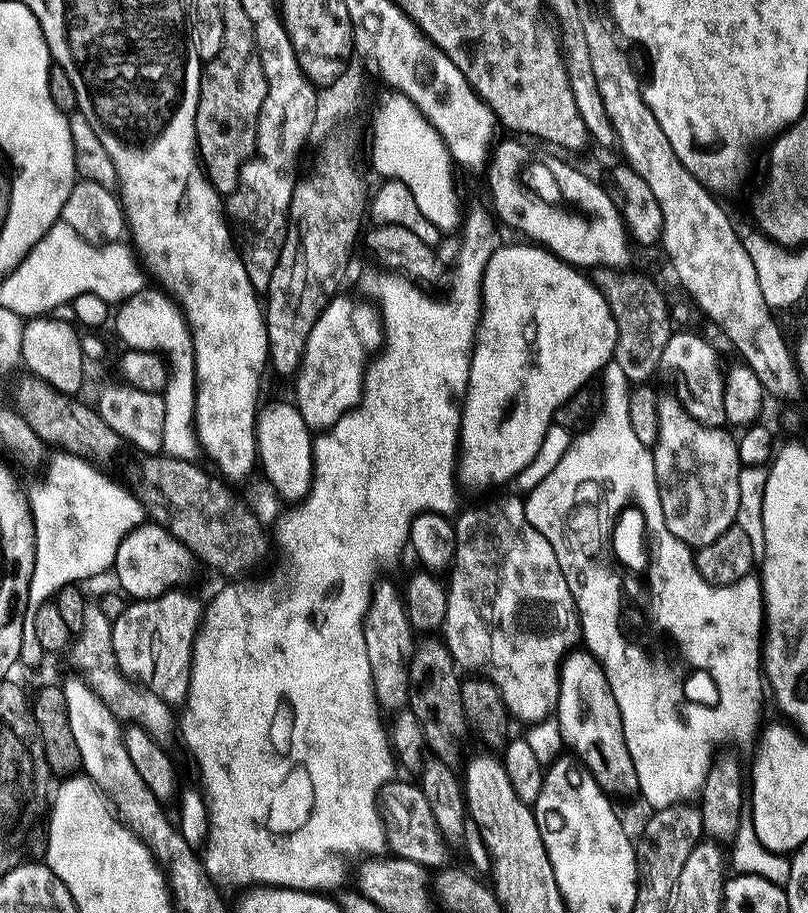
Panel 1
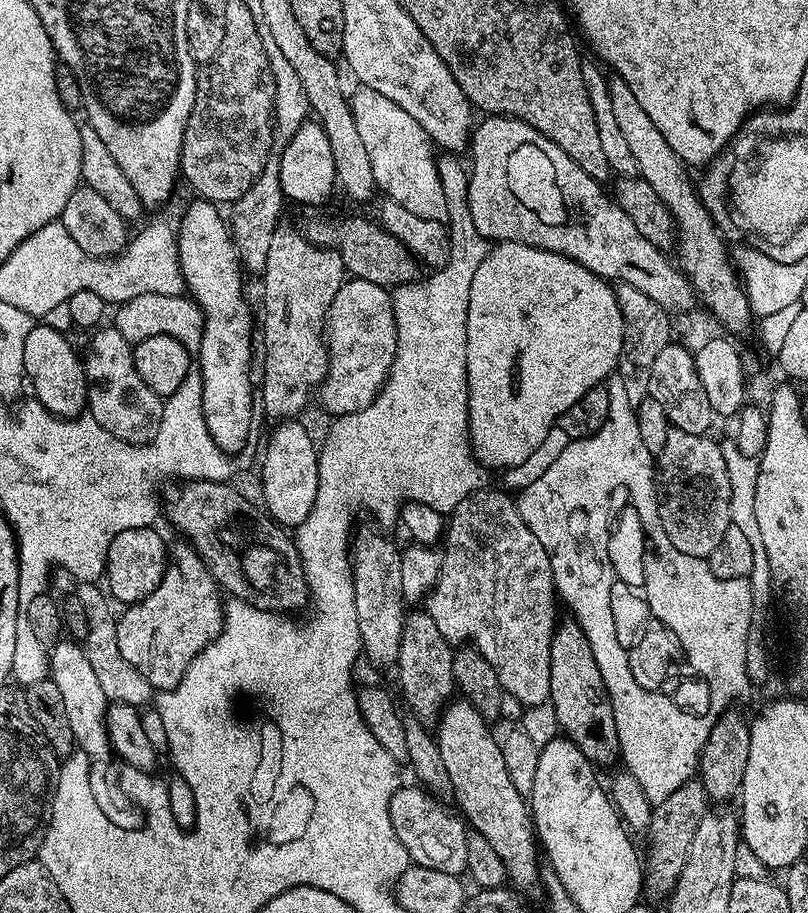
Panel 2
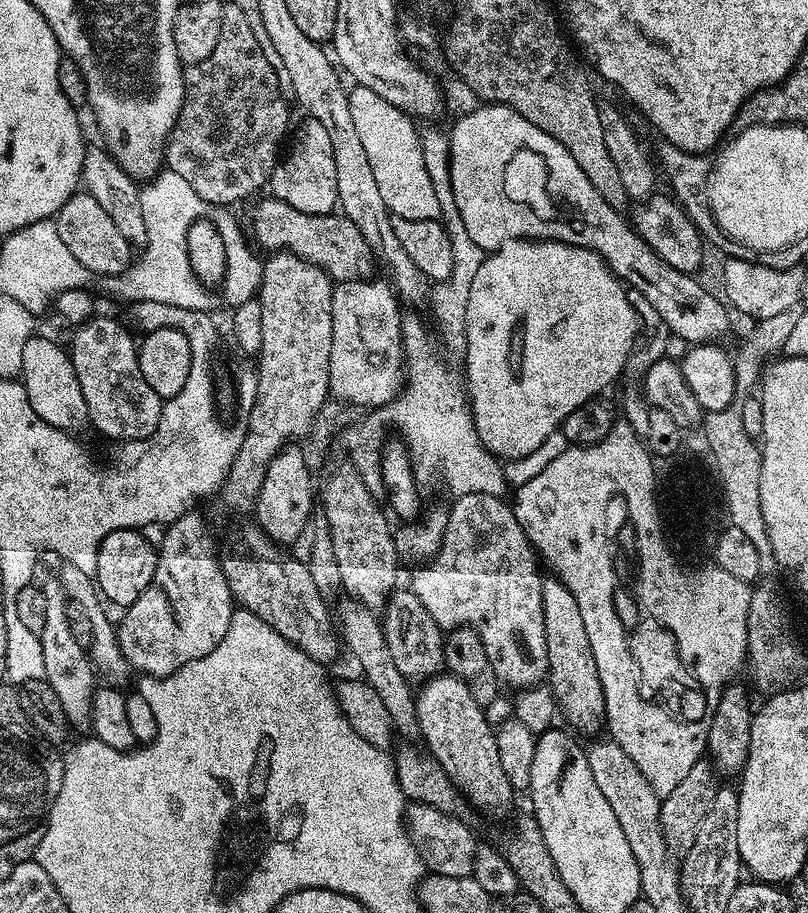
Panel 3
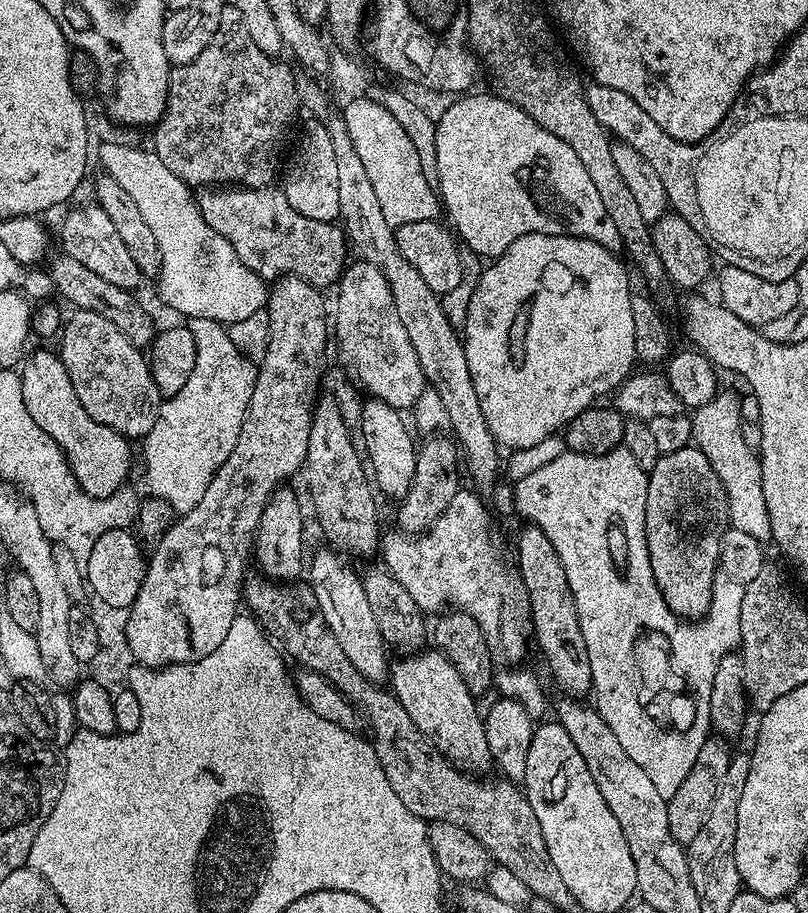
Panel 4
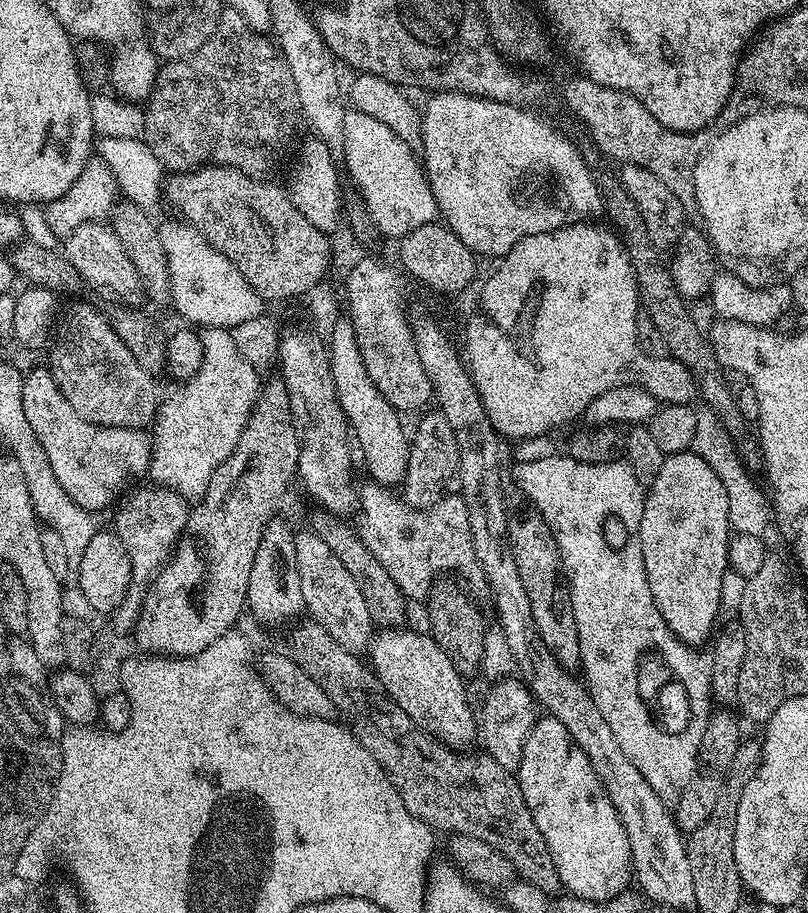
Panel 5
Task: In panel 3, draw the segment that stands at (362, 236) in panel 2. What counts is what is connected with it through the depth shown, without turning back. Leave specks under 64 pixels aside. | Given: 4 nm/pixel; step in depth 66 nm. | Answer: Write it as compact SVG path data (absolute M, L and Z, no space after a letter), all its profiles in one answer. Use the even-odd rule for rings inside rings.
M267 198L256 208L252 216L252 232L256 240L267 250L293 252L311 264L316 264L333 281L359 280L373 275L374 257L366 238L354 222L350 222L342 214L302 214L302 210L294 210L286 202L275 198Z

